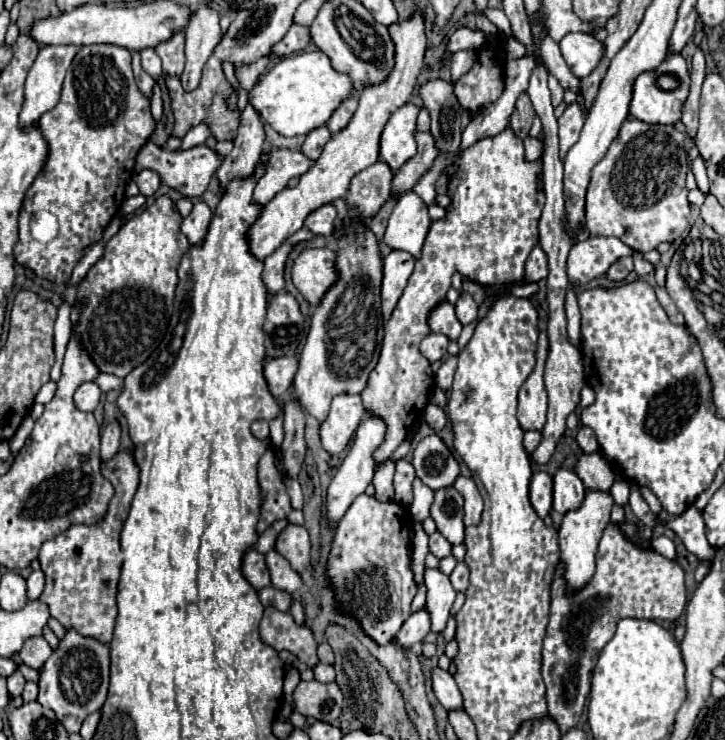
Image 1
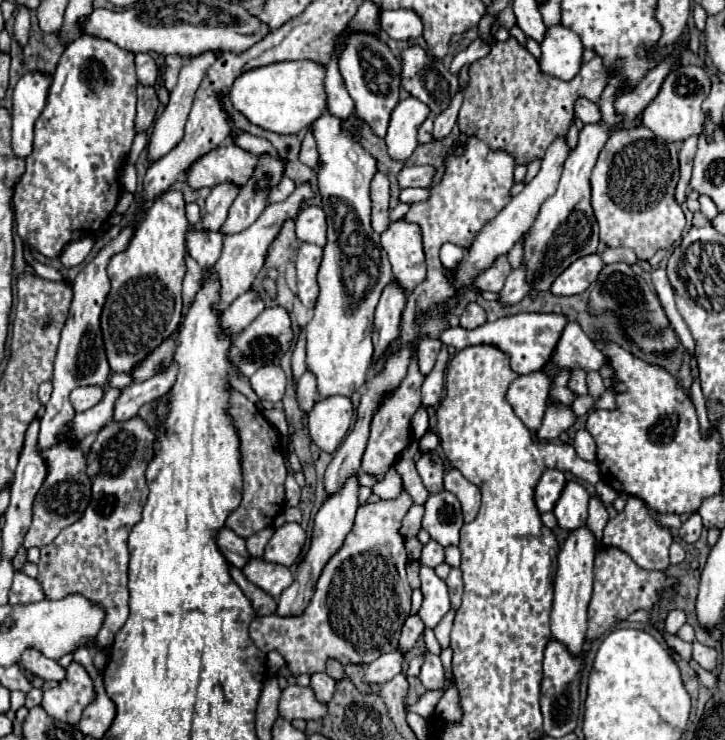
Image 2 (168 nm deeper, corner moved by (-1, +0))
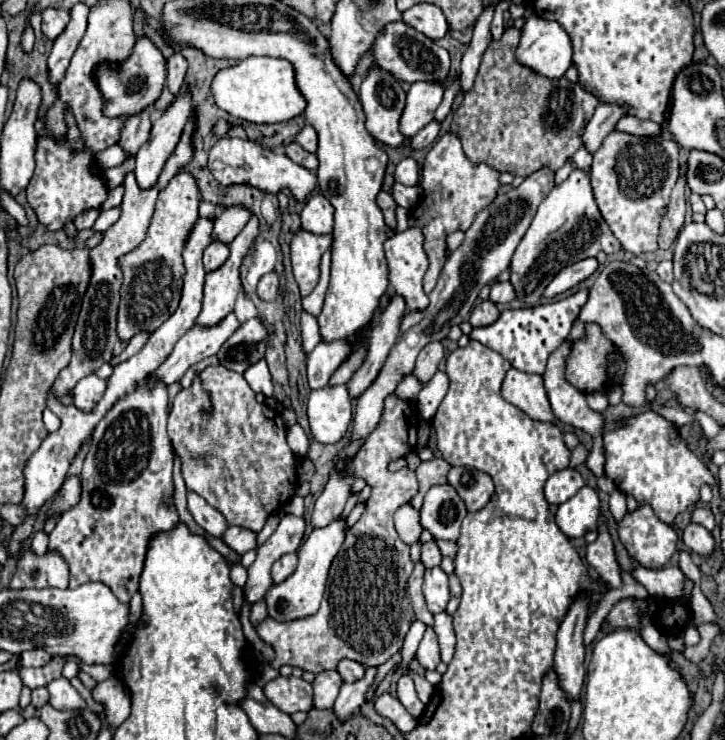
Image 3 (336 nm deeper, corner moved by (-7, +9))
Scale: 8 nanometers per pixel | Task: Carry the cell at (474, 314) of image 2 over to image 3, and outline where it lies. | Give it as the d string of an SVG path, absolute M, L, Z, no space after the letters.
M481 301L481 303L473 309L473 313L471 313L471 317L469 317L469 323L471 323L471 327L487 327L487 325L491 325L493 321L497 321L497 317L499 317L499 309L495 307L495 303L491 303L491 301Z

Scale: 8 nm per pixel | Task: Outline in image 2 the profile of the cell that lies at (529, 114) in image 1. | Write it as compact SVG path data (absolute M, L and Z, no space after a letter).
M515 38L495 42L489 56L471 64L471 78L459 110L459 130L483 140L493 150L507 150L517 164L529 164L533 158L543 158L547 146L569 130L573 104L579 96L585 96L591 102L599 100L609 74L611 70L607 70L603 58L597 56L587 62L573 80L555 80L541 72L537 60Z

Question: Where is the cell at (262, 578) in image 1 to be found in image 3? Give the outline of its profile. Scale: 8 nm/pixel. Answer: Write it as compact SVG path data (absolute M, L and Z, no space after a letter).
M193 491L187 493L187 509L193 515L193 519L197 521L197 525L201 525L209 535L221 537L223 531L227 529L225 517Z

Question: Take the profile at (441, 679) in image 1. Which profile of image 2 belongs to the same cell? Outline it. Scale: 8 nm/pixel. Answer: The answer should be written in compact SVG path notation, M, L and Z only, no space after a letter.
M425 652L425 664L421 666L419 678L427 690L443 690L445 688L445 670L443 670L439 656Z

